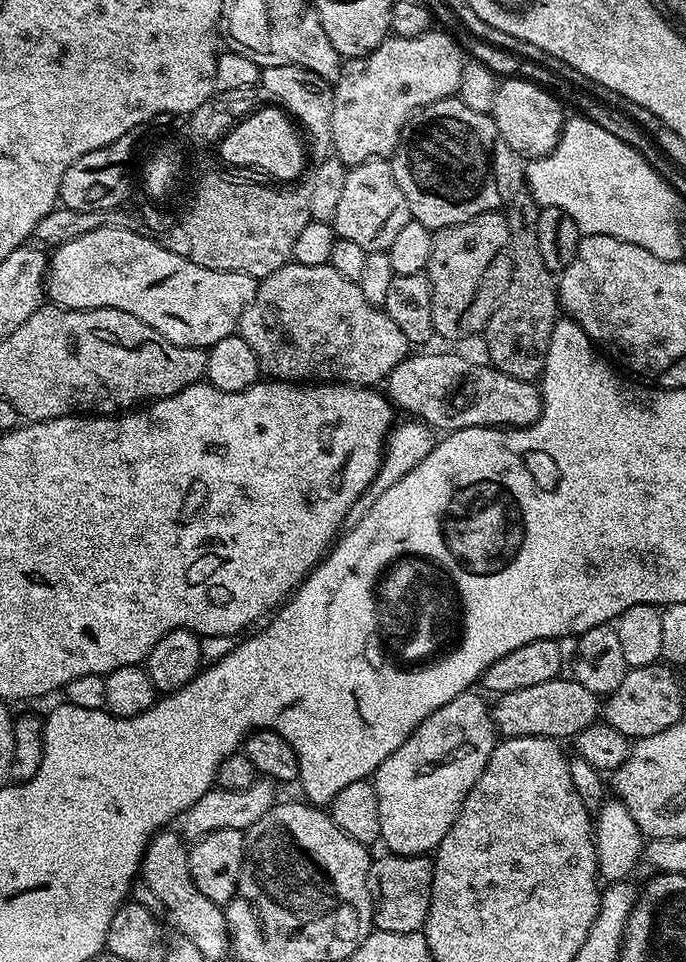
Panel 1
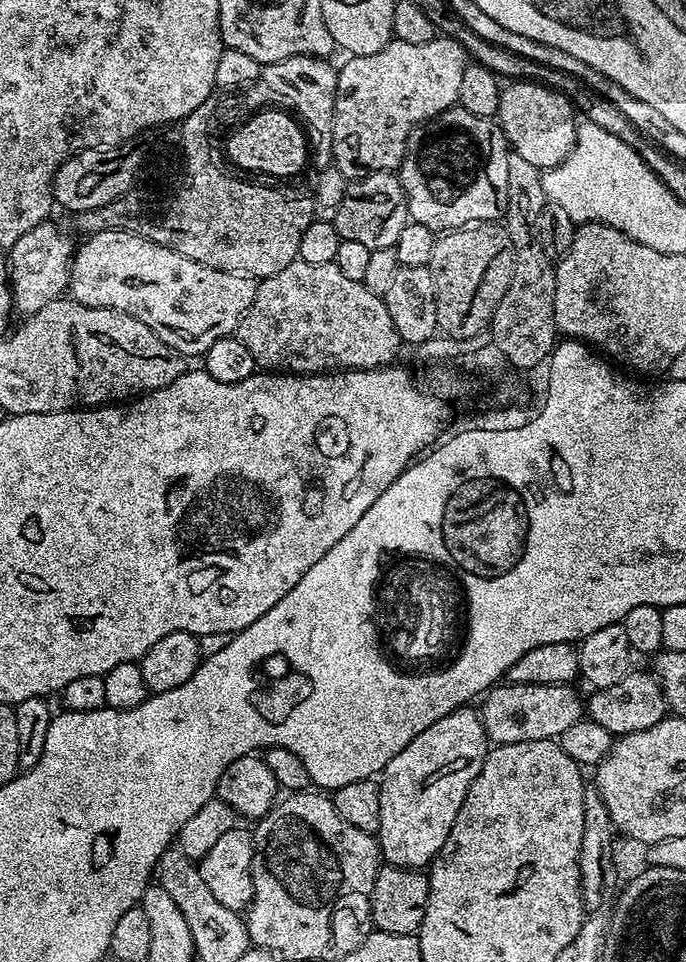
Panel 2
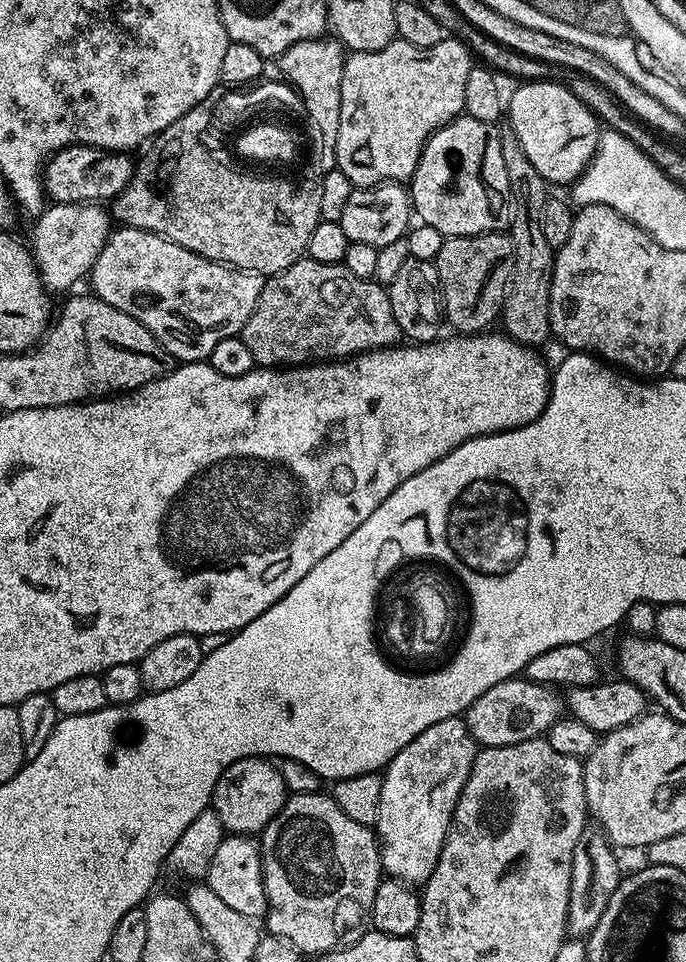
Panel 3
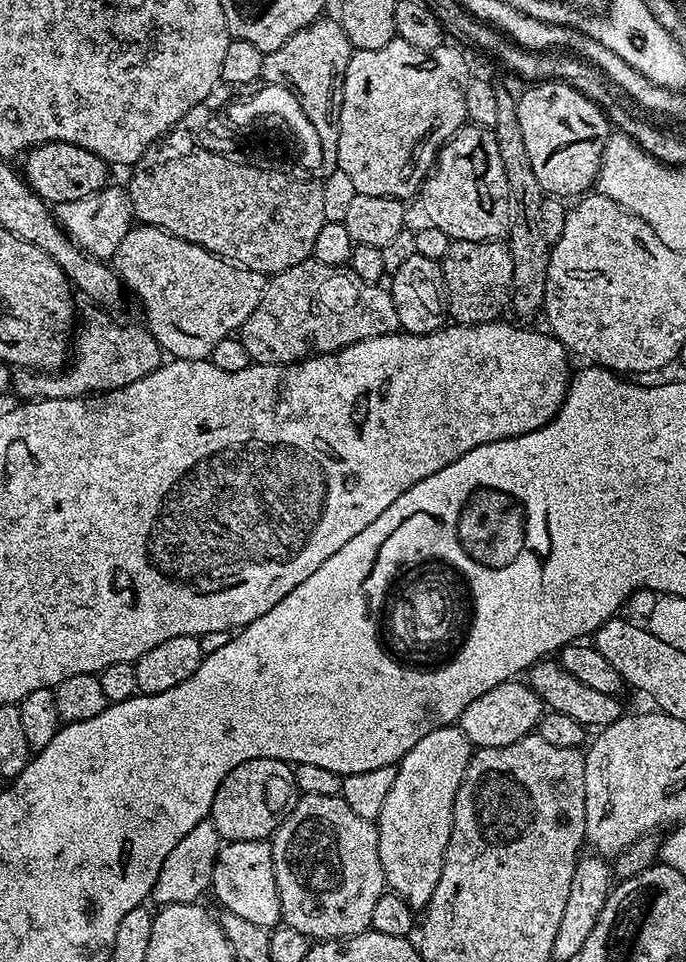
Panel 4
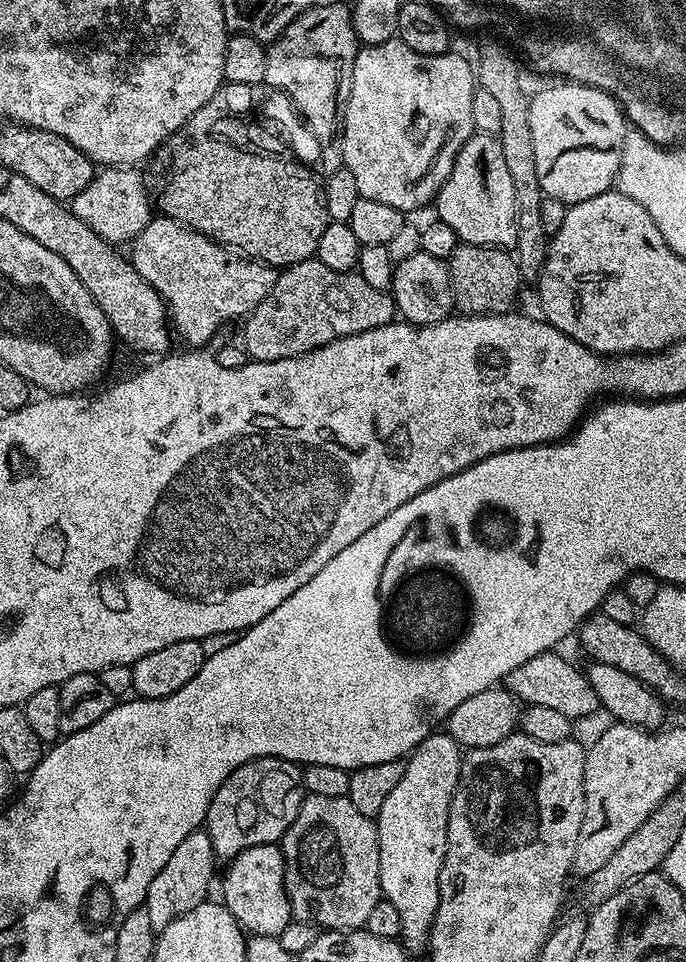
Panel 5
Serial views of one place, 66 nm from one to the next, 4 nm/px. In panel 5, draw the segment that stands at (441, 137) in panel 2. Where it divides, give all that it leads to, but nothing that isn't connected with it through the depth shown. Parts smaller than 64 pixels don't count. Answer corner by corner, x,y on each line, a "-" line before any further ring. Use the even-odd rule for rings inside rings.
476,132
460,148
452,172
436,195
434,209
439,223
454,230
457,241
461,244
477,244
491,248
511,249
516,242
516,203
514,202
514,182
510,182
510,173
502,155
499,135

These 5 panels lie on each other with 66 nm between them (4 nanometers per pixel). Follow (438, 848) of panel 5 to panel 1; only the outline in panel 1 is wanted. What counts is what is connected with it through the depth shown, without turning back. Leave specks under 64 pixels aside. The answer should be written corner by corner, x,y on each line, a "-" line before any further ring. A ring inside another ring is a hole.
476,690
458,694
458,698
446,702
446,706
423,720
414,734
410,734
410,738
406,738
406,742
402,742
402,746
398,746
398,750
394,750
394,754
390,754
390,758
386,758
374,773
378,818
381,820
380,840
388,847
385,849
393,856
435,853
450,826
454,826
466,794
470,794
474,782
478,782
497,743
498,733
489,701
484,701

